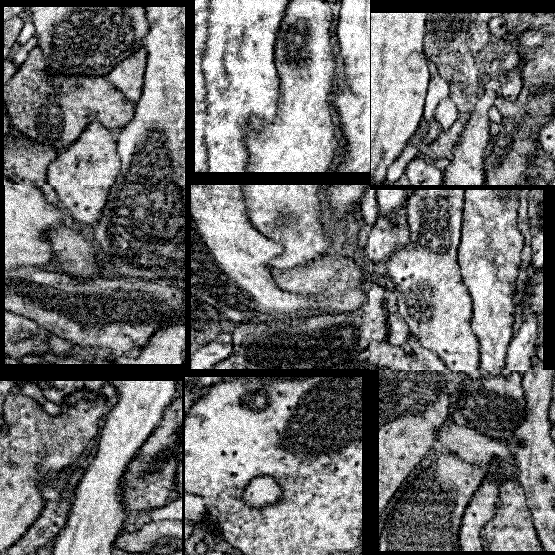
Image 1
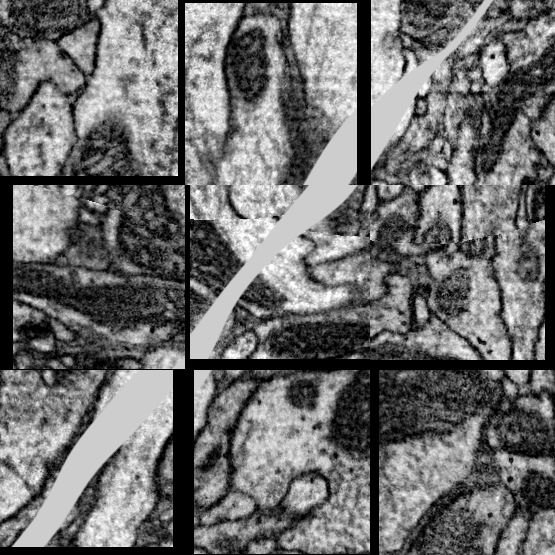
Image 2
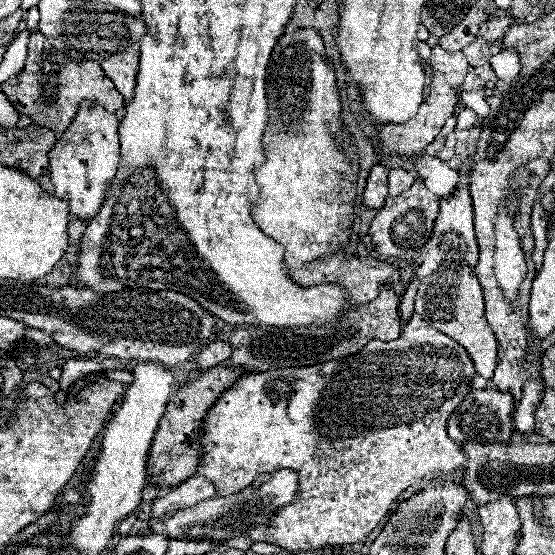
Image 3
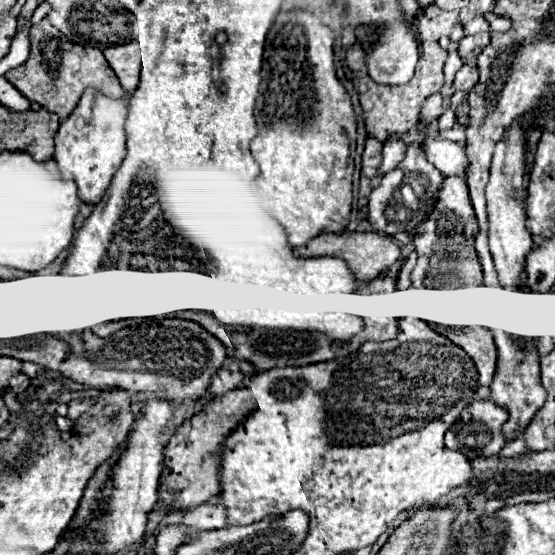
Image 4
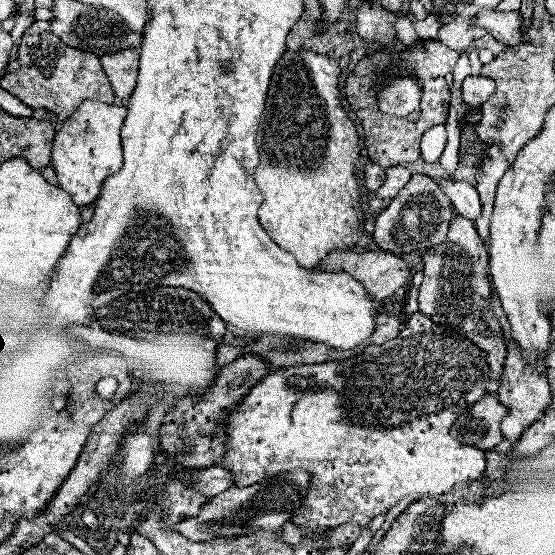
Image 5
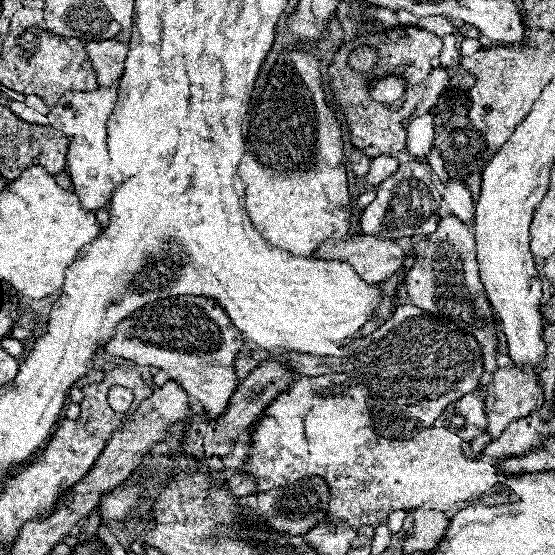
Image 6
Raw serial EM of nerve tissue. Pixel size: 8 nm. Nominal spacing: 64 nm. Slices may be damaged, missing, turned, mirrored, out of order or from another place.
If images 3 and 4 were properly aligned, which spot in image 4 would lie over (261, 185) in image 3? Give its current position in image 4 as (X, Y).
(256, 158)

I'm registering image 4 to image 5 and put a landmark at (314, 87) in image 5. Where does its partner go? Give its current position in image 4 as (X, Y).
(309, 58)

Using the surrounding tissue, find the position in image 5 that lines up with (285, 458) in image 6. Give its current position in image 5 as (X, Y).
(272, 448)

